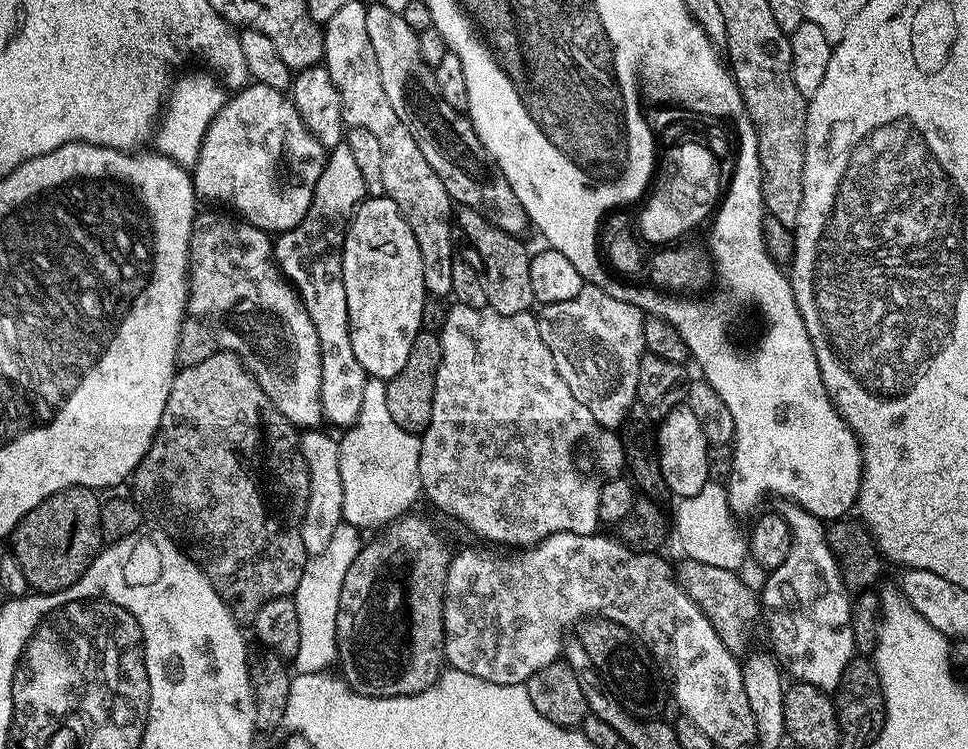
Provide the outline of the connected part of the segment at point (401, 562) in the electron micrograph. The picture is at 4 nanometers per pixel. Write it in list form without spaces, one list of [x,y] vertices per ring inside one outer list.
[[[405,514],[399,520],[393,520],[383,529],[381,536],[376,536],[372,541],[365,543],[343,579],[342,592],[338,601],[337,616],[337,654],[339,675],[345,684],[359,696],[413,696],[422,690],[426,690],[438,679],[440,673],[445,671],[444,659],[444,591],[446,590],[446,574],[448,573],[448,561],[450,551],[444,545],[444,540],[432,529],[428,520],[423,520],[417,514]]]

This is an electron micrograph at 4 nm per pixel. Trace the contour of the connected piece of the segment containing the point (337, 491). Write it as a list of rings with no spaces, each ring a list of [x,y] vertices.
[[[304,430],[300,432],[300,453],[310,474],[310,494],[304,515],[299,517],[298,523],[304,549],[307,550],[309,557],[314,557],[328,546],[334,530],[338,529],[344,518],[342,514],[342,474],[338,471],[340,445],[335,435],[327,436],[324,430]]]

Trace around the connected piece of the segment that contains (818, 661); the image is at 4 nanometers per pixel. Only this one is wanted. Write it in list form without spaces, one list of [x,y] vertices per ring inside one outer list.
[[[781,499],[778,505],[780,516],[790,526],[790,554],[782,566],[767,573],[768,581],[762,592],[762,620],[768,623],[768,636],[772,639],[771,651],[780,662],[781,669],[793,681],[810,686],[829,694],[835,693],[838,682],[848,663],[854,658],[854,630],[852,629],[852,601],[840,577],[840,567],[836,565],[834,554],[828,545],[828,530],[825,521],[820,520],[810,510],[806,510],[792,499]]]

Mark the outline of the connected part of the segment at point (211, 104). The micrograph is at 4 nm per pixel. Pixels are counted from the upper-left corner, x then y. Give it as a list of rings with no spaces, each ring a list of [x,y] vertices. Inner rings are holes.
[[[211,74],[203,75],[190,76],[181,84],[179,81],[178,87],[171,93],[166,115],[154,138],[155,151],[159,155],[170,158],[178,166],[189,170],[195,168],[198,154],[202,150],[202,138],[206,138],[206,130],[210,122],[218,114],[218,110],[222,110],[226,99],[224,85]]]

